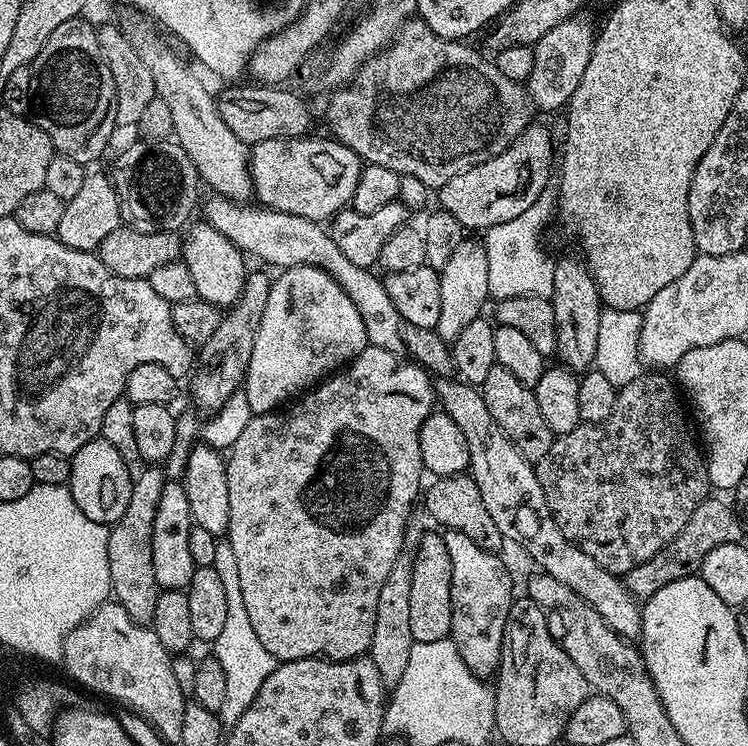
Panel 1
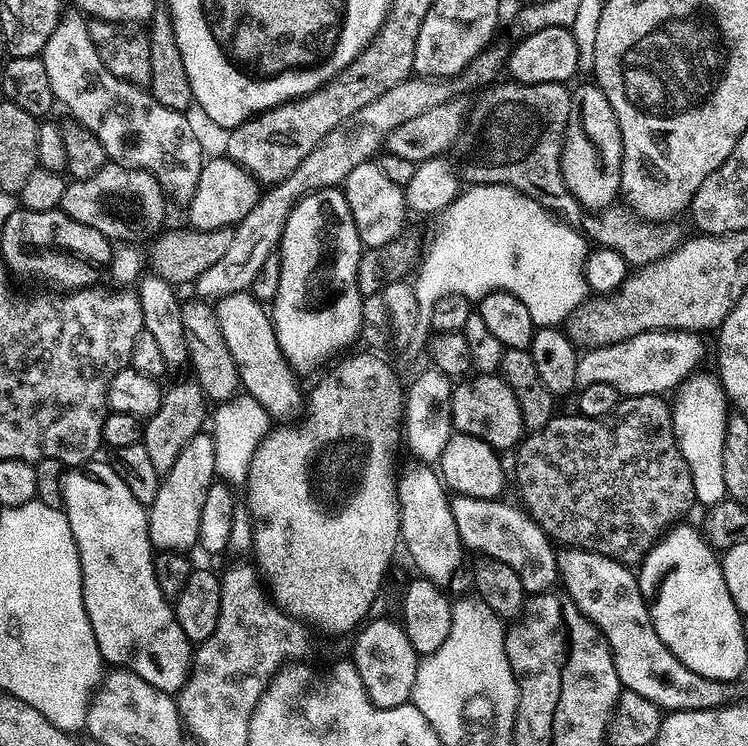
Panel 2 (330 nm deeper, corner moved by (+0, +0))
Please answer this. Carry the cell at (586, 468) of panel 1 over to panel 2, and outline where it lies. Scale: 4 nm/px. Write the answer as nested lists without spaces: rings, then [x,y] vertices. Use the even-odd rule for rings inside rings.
[[[663,395],[625,396],[621,399],[619,406],[610,415],[602,417],[601,420],[598,418],[586,418],[579,414],[573,414],[573,416],[560,415],[553,415],[552,420],[546,422],[546,426],[529,431],[515,449],[516,488],[520,491],[521,500],[519,500],[519,503],[537,526],[557,545],[581,548],[587,552],[597,552],[606,558],[617,560],[620,564],[639,565],[640,561],[644,559],[644,555],[652,549],[653,544],[680,518],[678,516],[682,515],[683,512],[690,511],[696,504],[690,466],[686,466],[686,458],[682,458],[674,438],[672,409],[669,401]]]

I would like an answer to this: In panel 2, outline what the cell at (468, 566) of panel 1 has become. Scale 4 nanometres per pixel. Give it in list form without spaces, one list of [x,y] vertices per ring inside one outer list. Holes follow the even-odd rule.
[[[411,462],[399,469],[396,483],[396,501],[400,504],[400,540],[402,548],[408,551],[412,564],[423,579],[441,586],[456,576],[460,563],[466,557],[464,543],[460,541],[458,528],[454,526],[454,514],[450,505],[446,485],[440,479],[437,469],[430,464]]]

